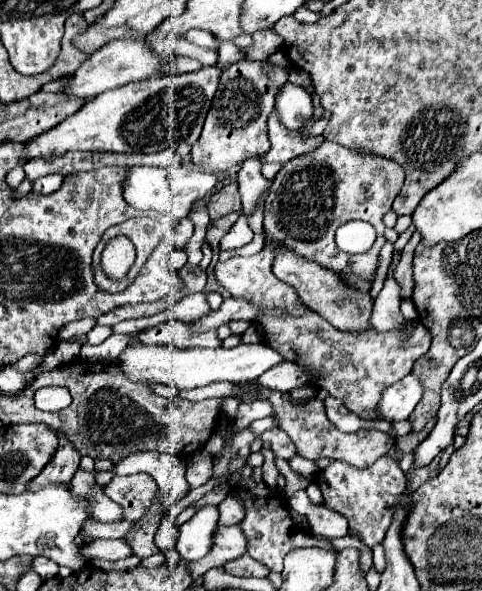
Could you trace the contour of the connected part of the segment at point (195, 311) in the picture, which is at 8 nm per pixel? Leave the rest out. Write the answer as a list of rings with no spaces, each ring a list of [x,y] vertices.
[[[195,293],[195,295],[189,295],[185,299],[181,299],[175,307],[173,307],[173,315],[181,321],[195,321],[203,315],[209,313],[209,305],[205,301],[205,295],[203,293]]]

